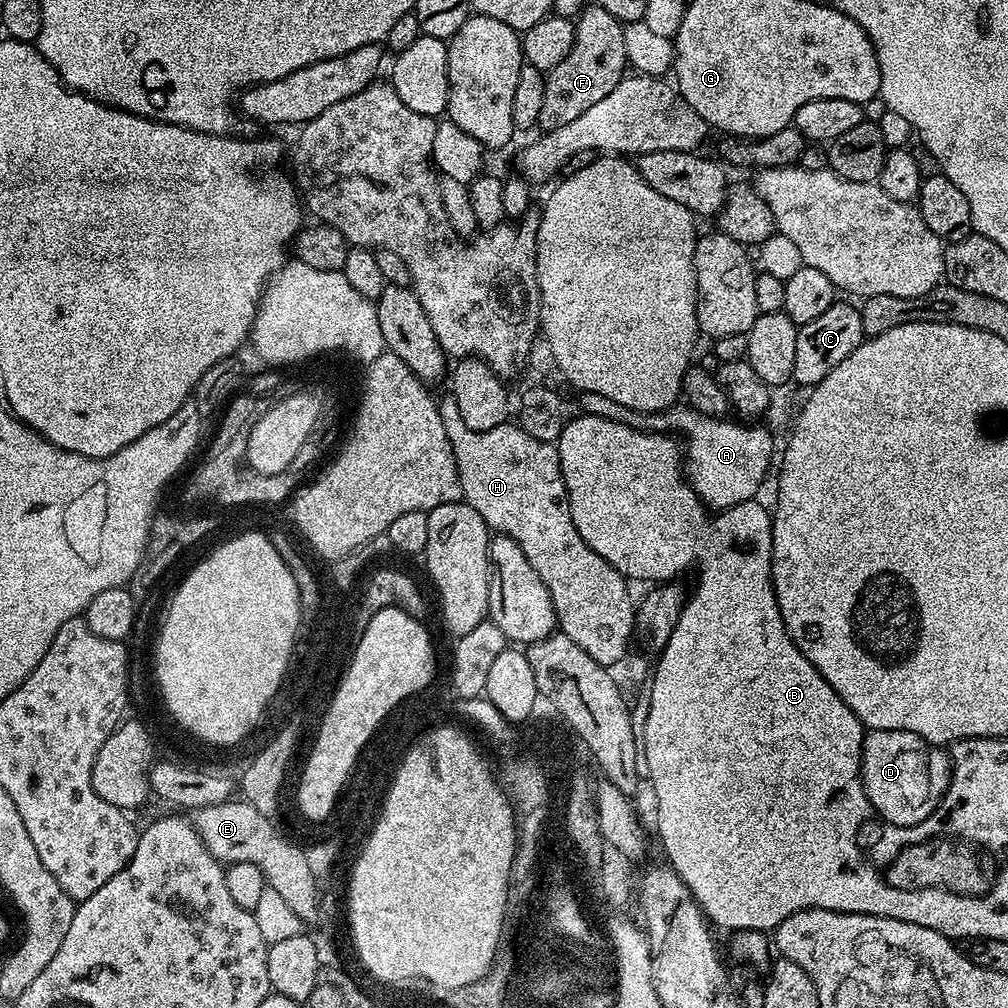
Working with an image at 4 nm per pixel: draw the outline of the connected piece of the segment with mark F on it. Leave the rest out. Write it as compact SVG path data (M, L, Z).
M598 2L589 3L580 13L574 24L570 54L566 54L566 58L562 58L562 62L558 62L558 66L545 75L539 122L541 129L557 128L566 126L566 122L574 122L574 118L590 110L590 106L595 106L601 98L606 98L606 94L610 94L610 90L614 90L614 86L624 79L629 67L624 27L618 18L614 18L614 14L602 10Z

